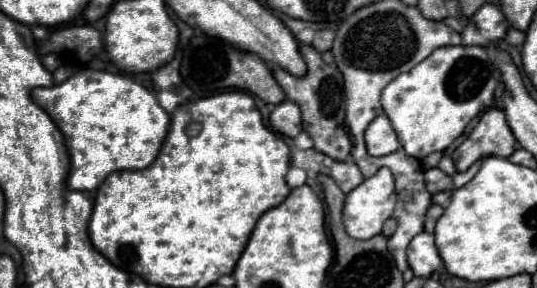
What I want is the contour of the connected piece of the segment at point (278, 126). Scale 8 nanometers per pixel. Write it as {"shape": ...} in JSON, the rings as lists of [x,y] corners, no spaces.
{"shape":[[[282,101],[276,105],[270,113],[270,125],[276,133],[282,133],[286,137],[296,137],[302,131],[302,119],[300,109],[292,101]]]}

